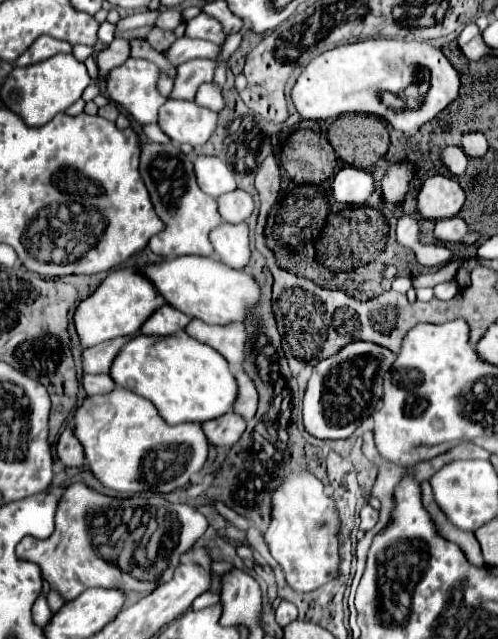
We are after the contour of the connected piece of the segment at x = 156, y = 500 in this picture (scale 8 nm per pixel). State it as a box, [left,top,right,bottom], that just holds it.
[17,481,207,601]

